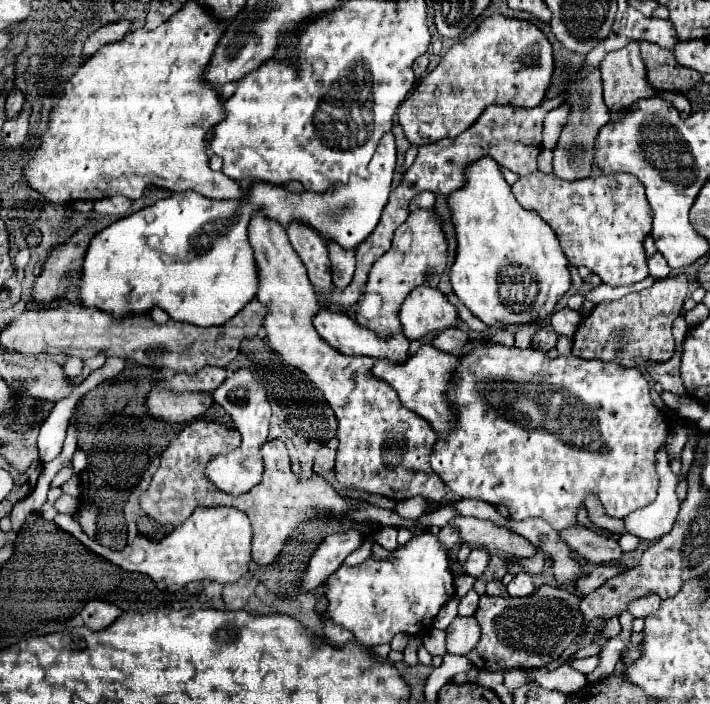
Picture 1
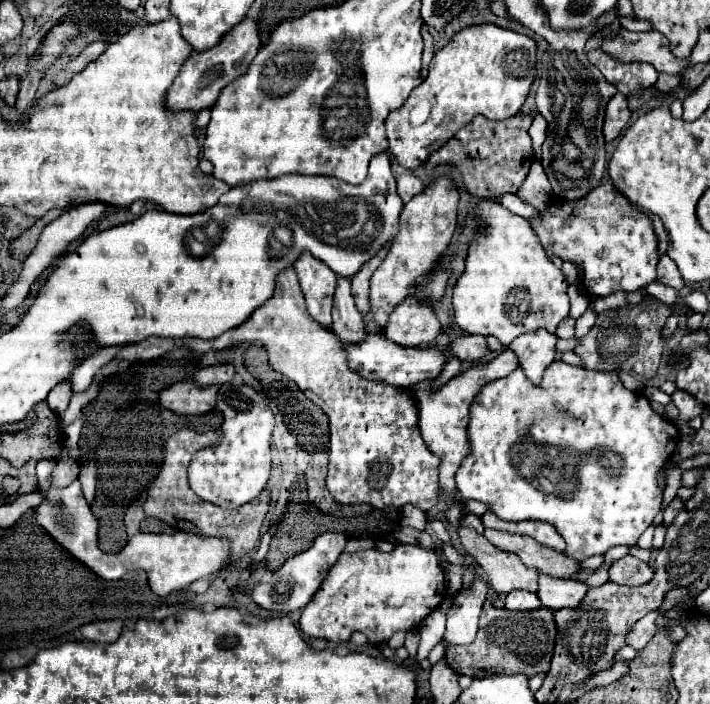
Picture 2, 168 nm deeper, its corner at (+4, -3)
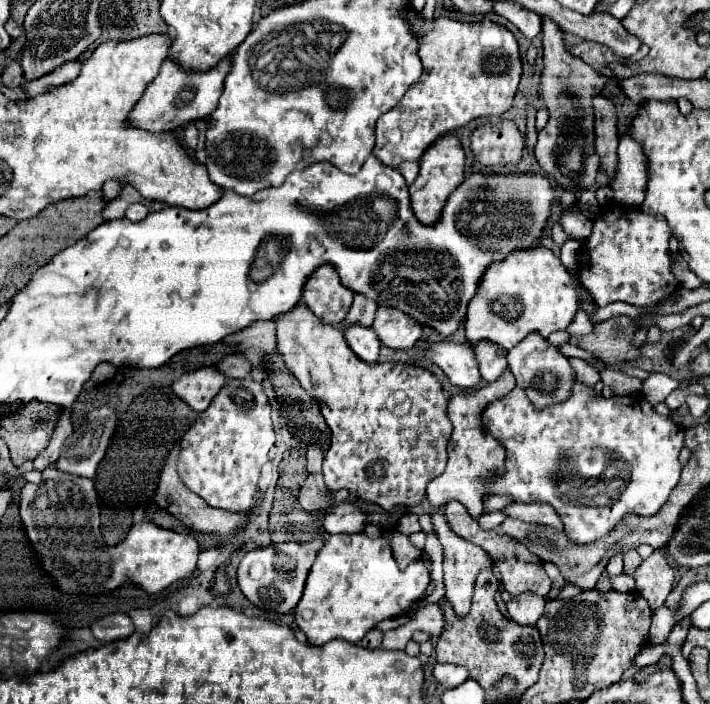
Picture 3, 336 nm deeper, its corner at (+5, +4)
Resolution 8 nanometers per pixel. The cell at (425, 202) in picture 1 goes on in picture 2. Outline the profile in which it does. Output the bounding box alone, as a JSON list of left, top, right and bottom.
[398,171,424,203]

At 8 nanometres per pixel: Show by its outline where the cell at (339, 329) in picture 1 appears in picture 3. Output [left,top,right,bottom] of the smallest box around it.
[421,340,481,388]

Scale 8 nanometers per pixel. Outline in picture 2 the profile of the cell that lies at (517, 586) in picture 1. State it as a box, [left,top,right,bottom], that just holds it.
[506,591,542,611]

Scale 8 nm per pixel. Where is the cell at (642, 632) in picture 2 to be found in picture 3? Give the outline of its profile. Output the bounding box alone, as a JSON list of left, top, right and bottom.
[629,550,675,612]

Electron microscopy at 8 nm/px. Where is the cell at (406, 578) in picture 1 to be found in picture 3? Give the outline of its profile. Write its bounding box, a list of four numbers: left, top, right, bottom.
[295,532,431,646]

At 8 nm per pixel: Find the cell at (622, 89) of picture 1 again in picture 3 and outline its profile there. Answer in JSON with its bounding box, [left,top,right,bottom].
[593,96,617,178]

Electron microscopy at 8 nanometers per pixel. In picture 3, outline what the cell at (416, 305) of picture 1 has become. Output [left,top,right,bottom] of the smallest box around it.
[373,306,423,348]

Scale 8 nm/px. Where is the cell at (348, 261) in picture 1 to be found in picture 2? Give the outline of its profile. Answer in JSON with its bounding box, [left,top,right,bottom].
[332,277,366,343]

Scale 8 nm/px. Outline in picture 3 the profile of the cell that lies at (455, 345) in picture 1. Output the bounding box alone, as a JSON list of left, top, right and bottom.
[473,340,507,382]

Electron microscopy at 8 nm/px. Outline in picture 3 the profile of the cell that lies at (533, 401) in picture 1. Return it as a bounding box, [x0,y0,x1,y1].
[481,376,683,544]

